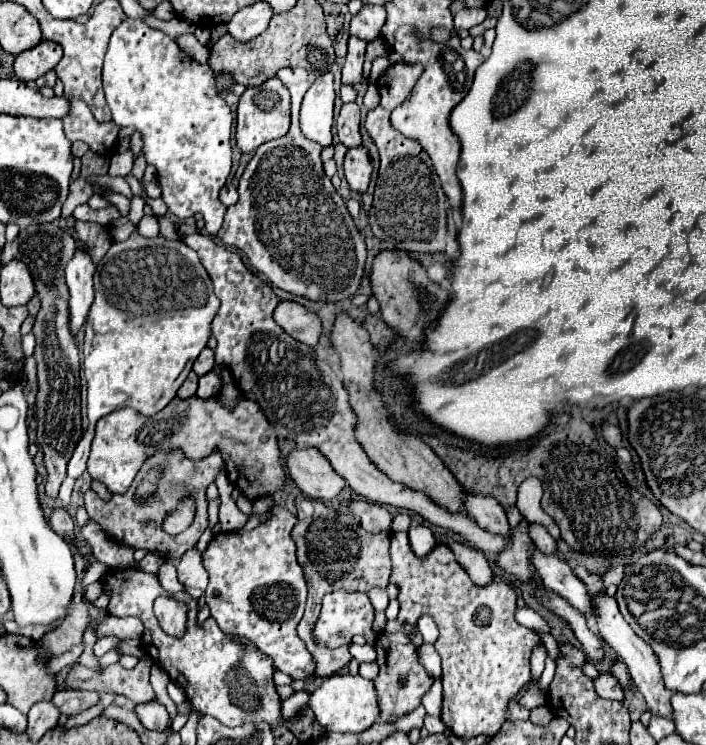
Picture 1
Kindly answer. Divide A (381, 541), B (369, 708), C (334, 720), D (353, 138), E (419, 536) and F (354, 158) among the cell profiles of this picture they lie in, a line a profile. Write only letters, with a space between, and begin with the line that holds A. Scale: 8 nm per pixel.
A
B C
D
E
F

